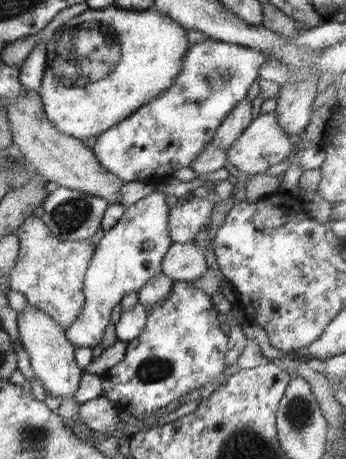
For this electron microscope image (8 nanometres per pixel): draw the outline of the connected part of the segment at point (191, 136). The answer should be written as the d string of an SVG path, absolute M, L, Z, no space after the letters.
M206 38L204 42L191 44L187 53L183 55L181 71L169 89L139 107L125 120L97 135L92 148L97 161L108 172L126 182L146 181L157 184L174 177L176 170L190 168L199 154L207 148L207 144L212 142L213 135L223 119L246 98L249 86L259 78L261 64L273 60L274 56L271 56L271 53L215 39Z

